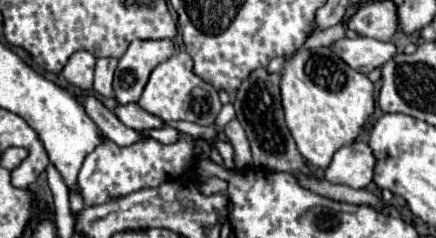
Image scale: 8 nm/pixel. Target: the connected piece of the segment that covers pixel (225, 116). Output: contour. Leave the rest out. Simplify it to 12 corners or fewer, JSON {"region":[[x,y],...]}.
{"region":[[231,103],[224,105],[215,123],[226,126],[235,118],[235,109]]}

